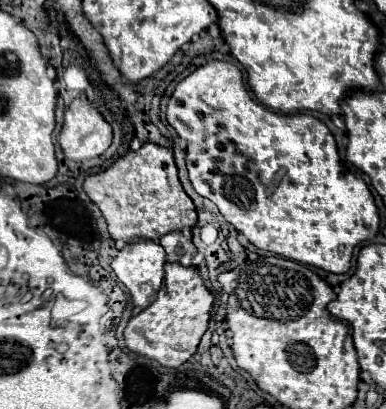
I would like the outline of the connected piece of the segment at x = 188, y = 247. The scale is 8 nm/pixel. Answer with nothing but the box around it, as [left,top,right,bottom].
[160,232,196,266]

